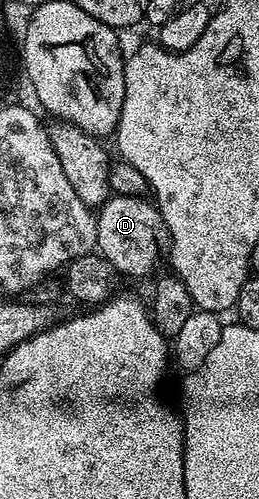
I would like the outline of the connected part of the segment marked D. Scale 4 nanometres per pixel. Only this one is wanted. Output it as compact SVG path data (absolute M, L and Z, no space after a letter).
M110 196L96 214L96 252L115 267L122 278L145 277L163 261L163 246L168 242L169 232L152 200L142 197Z

